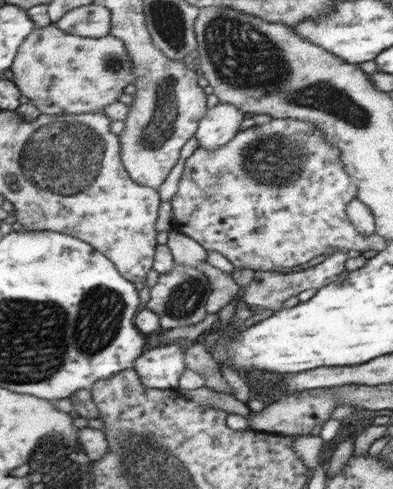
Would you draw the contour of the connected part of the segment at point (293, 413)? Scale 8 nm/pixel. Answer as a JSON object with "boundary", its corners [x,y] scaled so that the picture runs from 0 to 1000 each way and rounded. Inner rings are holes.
{"boundary":[[[837,791],[835,798],[807,798],[802,814],[735,806],[695,826],[679,824],[664,843],[636,845],[626,859],[631,875],[644,883],[692,885],[695,890],[725,890],[730,894],[786,890],[802,869],[812,869],[840,855],[847,830],[858,832],[858,810],[847,808],[847,798]]]}

